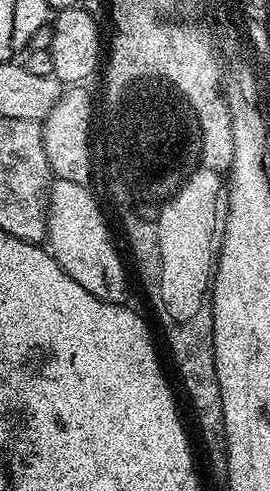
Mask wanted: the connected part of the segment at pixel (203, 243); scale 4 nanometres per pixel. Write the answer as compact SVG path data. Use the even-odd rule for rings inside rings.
M197 162L195 171L181 182L174 194L167 198L158 208L163 211L163 226L159 226L159 234L163 234L163 306L175 314L175 318L187 318L187 314L195 314L199 310L199 298L203 298L203 286L211 286L213 281L207 275L207 254L211 254L211 241L217 236L214 230L227 227L227 192L228 183L224 171L213 172L211 164Z

